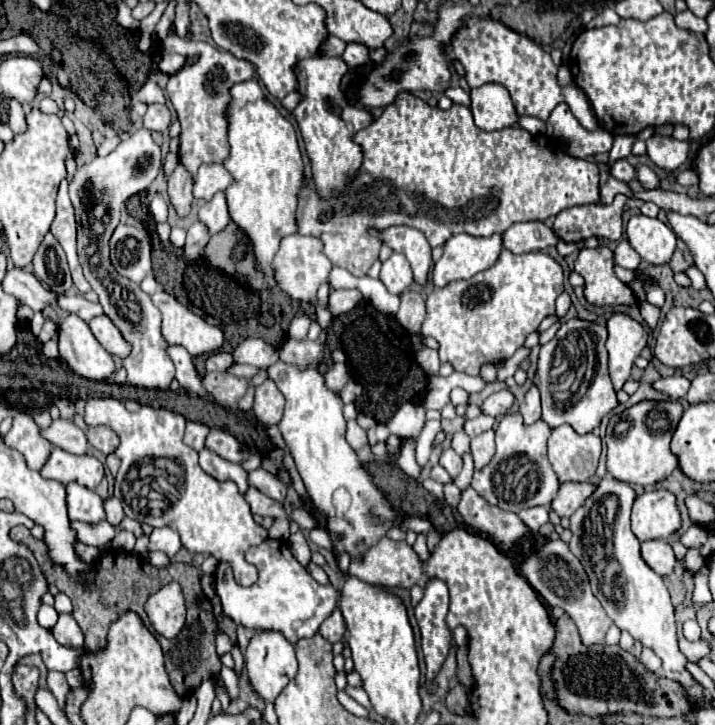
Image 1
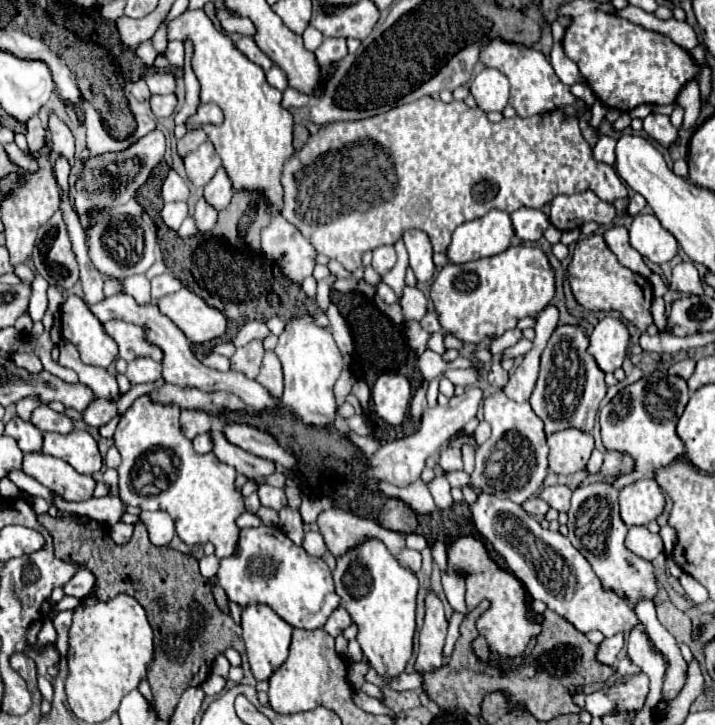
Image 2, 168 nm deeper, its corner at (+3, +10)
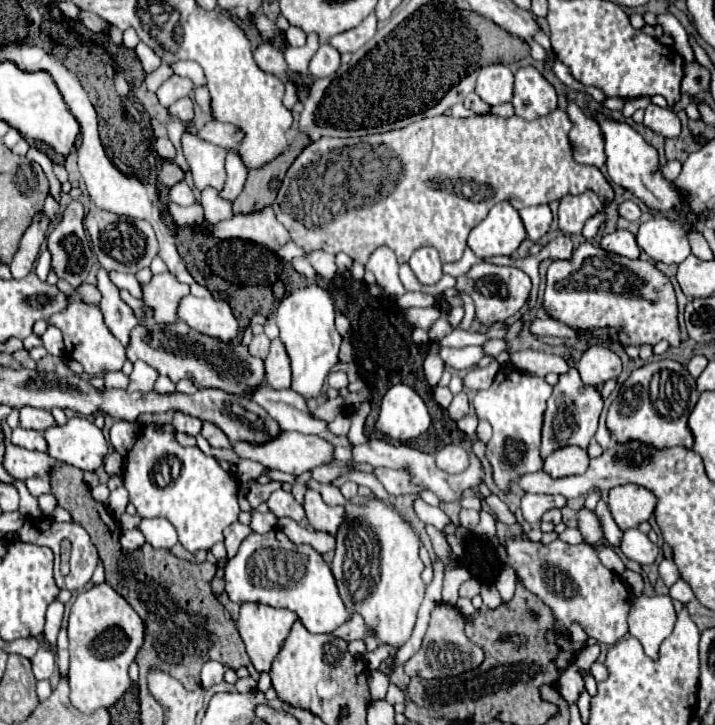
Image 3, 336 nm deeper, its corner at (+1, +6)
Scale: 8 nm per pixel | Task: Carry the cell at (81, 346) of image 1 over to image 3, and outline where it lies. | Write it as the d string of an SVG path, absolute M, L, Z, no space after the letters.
M71 299L67 303L67 309L61 311L61 313L55 313L49 321L55 327L61 329L67 357L79 361L87 375L97 377L97 375L103 375L103 373L109 373L109 371L119 371L123 367L123 363L125 363L125 347L107 329L97 305L85 303L81 299Z

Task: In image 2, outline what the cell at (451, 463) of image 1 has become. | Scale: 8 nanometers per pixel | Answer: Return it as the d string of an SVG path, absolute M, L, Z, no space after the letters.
M451 445L443 447L439 453L439 465L445 471L461 471L463 469L463 459L461 459L461 449L455 449Z

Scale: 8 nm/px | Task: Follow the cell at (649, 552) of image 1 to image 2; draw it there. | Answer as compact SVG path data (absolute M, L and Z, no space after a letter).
M629 527L625 545L631 553L635 553L645 561L653 561L659 553L663 553L661 537L651 533L647 527Z

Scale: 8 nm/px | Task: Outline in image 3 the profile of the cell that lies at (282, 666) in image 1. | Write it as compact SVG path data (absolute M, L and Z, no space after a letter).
M243 603L241 605L237 629L239 629L239 635L251 657L251 663L259 673L265 673L271 669L271 663L279 655L295 621L297 621L297 615L289 609L275 609L271 605L263 605L263 603Z

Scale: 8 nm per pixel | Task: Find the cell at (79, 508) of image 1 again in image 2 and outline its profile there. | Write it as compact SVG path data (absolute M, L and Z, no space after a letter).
M25 453L23 473L35 477L47 489L61 493L67 501L87 501L93 497L96 487L91 475L81 475L63 459L45 453Z

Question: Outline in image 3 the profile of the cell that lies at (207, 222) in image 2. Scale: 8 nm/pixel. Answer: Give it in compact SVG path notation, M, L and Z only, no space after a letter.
M205 189L201 193L201 205L203 205L203 211L205 211L205 219L209 223L213 223L213 225L217 225L223 219L233 217L231 203L225 201L225 199L221 199L215 189Z

